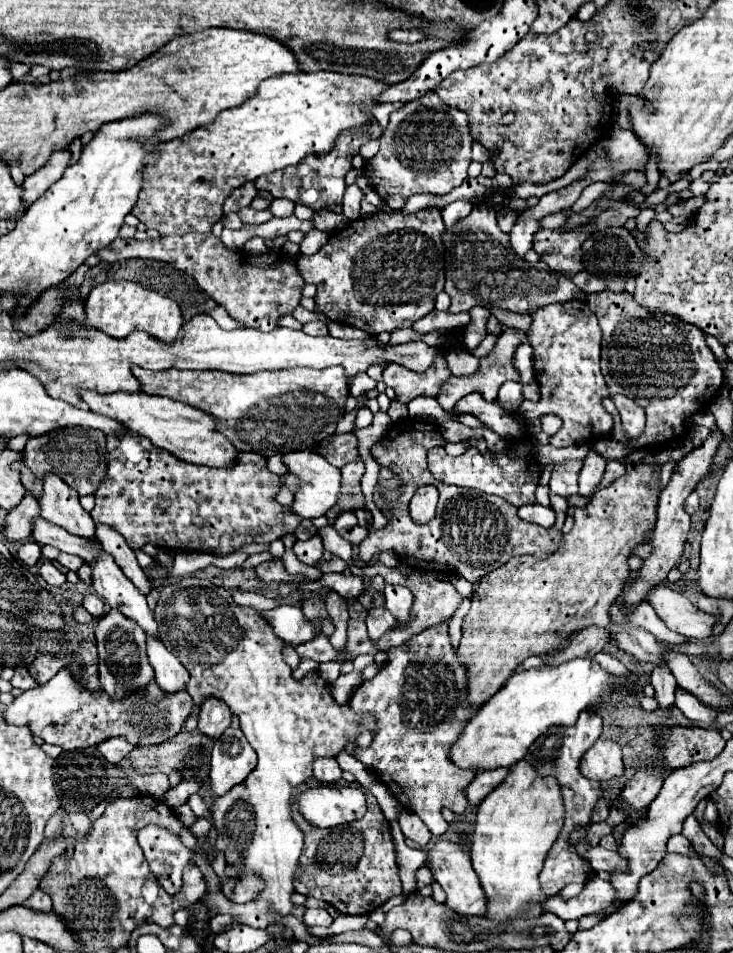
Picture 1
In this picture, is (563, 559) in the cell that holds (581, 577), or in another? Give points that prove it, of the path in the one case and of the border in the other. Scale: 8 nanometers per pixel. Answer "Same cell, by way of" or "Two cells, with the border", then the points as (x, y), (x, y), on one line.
Same cell, by way of (573, 564)

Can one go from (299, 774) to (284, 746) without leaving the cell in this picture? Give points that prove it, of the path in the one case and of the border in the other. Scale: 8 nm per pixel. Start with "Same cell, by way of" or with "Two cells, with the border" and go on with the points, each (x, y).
Same cell, by way of (286, 765)

